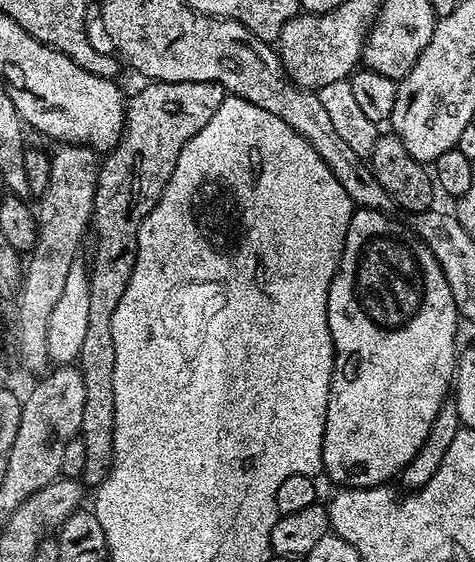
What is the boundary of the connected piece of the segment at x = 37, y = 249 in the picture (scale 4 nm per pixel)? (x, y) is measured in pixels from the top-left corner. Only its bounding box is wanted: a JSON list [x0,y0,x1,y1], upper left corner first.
[17,143,100,366]

